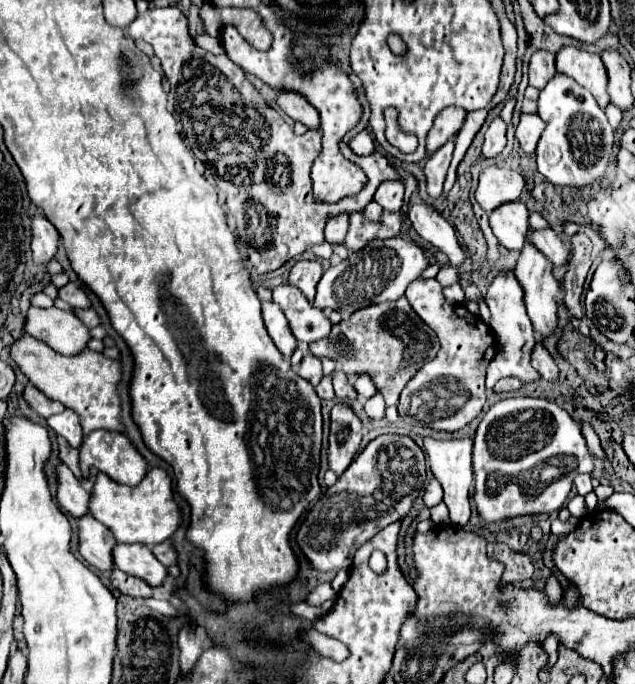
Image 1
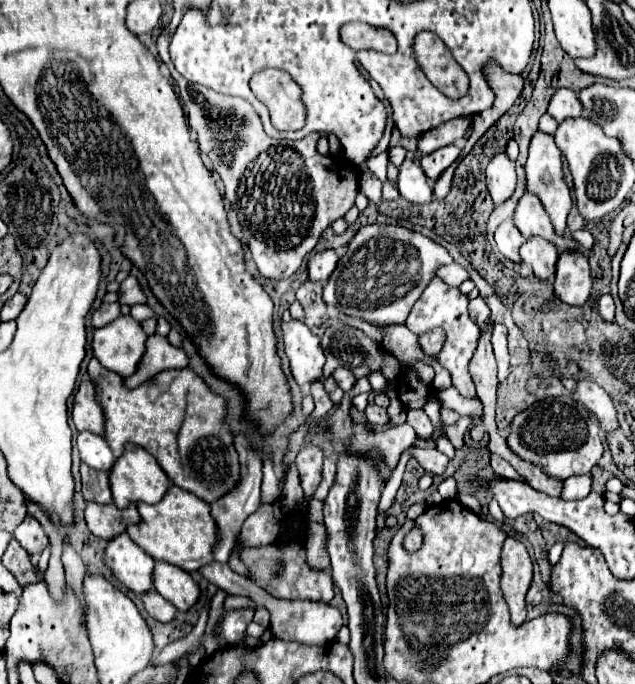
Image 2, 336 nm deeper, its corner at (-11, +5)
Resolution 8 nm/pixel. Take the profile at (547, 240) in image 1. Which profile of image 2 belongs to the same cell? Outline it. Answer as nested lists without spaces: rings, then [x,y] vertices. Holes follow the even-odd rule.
[[[563,252],[557,262],[555,296],[569,306],[583,306],[591,294],[591,272],[585,252]]]

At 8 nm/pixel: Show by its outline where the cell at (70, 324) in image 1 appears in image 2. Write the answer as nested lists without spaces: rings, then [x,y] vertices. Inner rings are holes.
[[[121,316],[111,324],[97,328],[93,334],[93,354],[107,368],[123,378],[137,372],[145,354],[147,334],[131,316]]]

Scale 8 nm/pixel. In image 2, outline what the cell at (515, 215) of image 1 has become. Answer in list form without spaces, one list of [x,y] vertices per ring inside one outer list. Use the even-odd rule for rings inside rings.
[[[533,238],[521,246],[521,260],[525,264],[531,264],[533,274],[539,280],[549,280],[549,278],[555,278],[555,266],[559,260],[559,252],[551,242]]]

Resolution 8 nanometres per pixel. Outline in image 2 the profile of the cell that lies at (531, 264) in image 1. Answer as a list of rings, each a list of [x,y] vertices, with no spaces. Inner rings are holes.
[[[537,132],[533,136],[531,146],[529,146],[529,158],[527,158],[527,164],[525,164],[525,178],[527,178],[525,190],[529,190],[529,194],[535,194],[541,200],[541,204],[547,210],[555,230],[565,232],[565,220],[567,220],[567,214],[569,214],[573,202],[571,202],[569,186],[565,184],[565,176],[563,176],[561,150],[557,148],[553,136],[543,134],[543,132]]]

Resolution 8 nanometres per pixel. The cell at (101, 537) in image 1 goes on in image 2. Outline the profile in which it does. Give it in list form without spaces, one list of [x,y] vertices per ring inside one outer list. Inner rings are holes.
[[[119,534],[117,538],[109,540],[105,556],[117,580],[131,592],[145,594],[151,590],[155,560],[137,548],[127,534]]]

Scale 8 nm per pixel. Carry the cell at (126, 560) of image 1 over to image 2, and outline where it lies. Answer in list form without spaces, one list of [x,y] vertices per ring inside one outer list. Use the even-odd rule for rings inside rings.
[[[165,562],[155,564],[153,586],[165,600],[169,600],[181,612],[187,612],[201,596],[201,590],[191,574]]]

